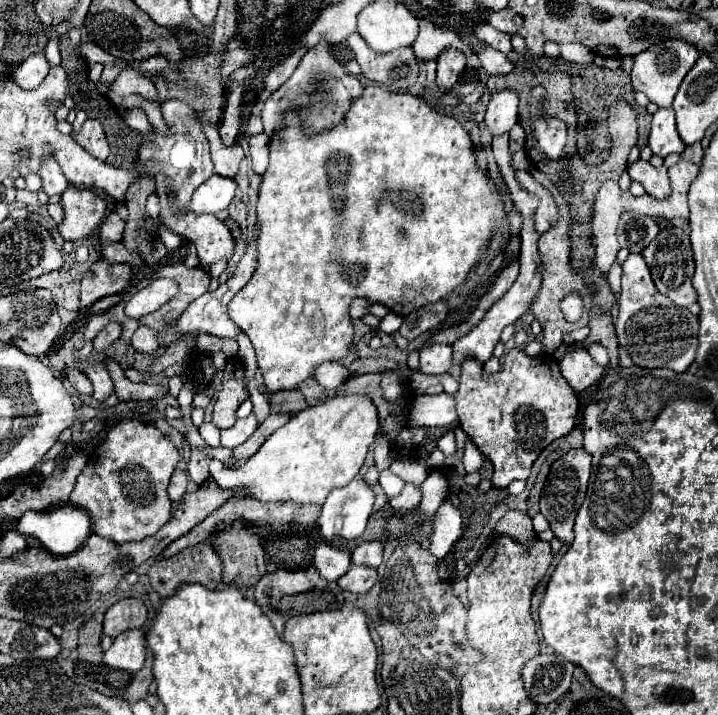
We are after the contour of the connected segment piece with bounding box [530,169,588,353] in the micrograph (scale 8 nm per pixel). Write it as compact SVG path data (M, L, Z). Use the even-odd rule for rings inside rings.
M532 169L532 175L534 175L534 179L540 185L544 185L552 193L552 197L554 197L554 201L558 205L558 221L552 225L552 229L548 229L546 233L542 233L540 239L538 239L538 249L540 249L540 257L542 257L542 267L540 267L542 285L540 285L540 291L536 293L536 297L534 297L532 305L530 305L530 311L534 313L534 317L542 325L542 335L544 335L542 343L546 347L546 353L552 353L554 347L558 347L558 343L562 343L562 335L566 331L572 331L572 329L578 329L578 327L588 325L588 313L582 313L582 317L576 323L568 323L564 319L562 311L560 311L560 301L566 295L570 295L570 293L578 293L584 299L584 307L586 307L586 289L588 289L588 285L584 283L582 275L578 275L570 267L570 237L568 237L568 231L570 231L570 211L568 211L568 205L564 203L560 191L550 183L550 179L546 179L546 175L542 171Z

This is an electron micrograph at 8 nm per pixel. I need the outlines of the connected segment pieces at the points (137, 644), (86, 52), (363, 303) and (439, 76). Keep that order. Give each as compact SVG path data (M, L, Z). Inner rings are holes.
M128 629L114 639L114 645L104 653L104 663L112 669L136 673L142 669L146 659L144 629Z
M92 41L88 45L80 45L80 53L88 63L102 63L102 65L110 65L116 63L116 57L110 57L106 51L102 51L98 45L94 45Z
M354 299L354 303L350 305L350 317L352 319L358 319L358 317L364 317L368 313L370 313L368 301L366 299Z
M446 51L438 57L438 71L436 71L436 85L444 91L450 91L458 79L460 73L466 67L466 57L458 51Z

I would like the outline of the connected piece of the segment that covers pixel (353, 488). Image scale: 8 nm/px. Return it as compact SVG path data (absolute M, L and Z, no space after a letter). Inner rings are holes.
M358 477L344 487L330 491L316 523L324 539L334 535L350 541L364 533L374 505L374 491Z

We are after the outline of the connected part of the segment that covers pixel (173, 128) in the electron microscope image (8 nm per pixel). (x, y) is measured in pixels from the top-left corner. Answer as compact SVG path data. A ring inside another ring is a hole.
M178 99L164 101L160 107L170 127L170 133L166 137L156 133L154 143L144 143L140 151L140 171L146 171L156 179L156 193L160 197L162 221L170 231L182 235L184 239L196 245L202 263L212 265L220 259L230 261L234 253L234 237L228 231L228 227L214 215L184 213L186 201L190 201L190 195L196 191L196 187L200 187L208 177L214 175L214 163L210 159L208 139L200 127L200 109L194 109L192 105Z

